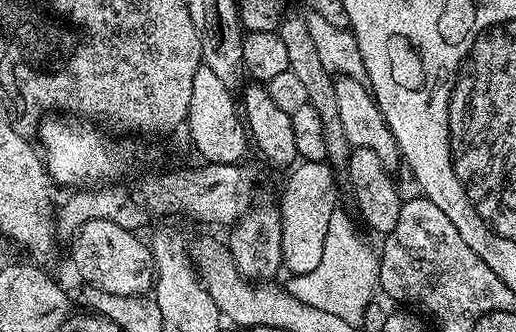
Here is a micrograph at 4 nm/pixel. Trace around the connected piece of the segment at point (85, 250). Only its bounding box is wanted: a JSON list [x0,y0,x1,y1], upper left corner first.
[70,220,155,298]

